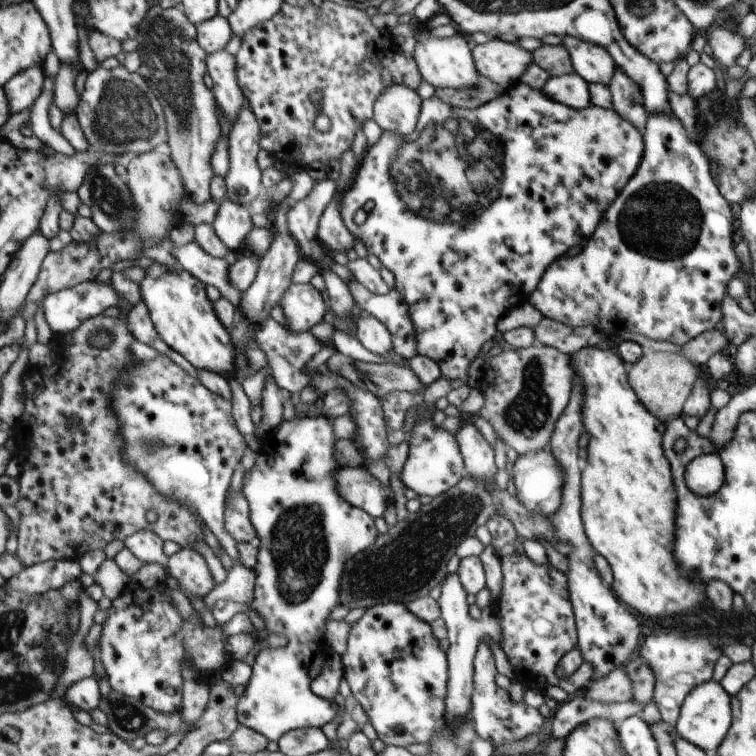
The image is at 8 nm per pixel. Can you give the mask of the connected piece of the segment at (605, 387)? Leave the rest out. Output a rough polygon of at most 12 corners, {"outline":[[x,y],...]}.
{"outline":[[612,349],[571,356],[584,388],[583,524],[612,590],[648,618],[704,586],[672,560],[665,421]]}

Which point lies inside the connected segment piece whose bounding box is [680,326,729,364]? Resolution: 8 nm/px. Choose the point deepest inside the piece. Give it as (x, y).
(700, 349)

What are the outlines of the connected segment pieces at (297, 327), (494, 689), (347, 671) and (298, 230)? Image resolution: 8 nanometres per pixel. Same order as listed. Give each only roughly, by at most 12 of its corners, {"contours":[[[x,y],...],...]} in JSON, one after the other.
{"contours":[[[311,283],[290,284],[278,305],[284,327],[310,332],[324,298]],[[482,640],[468,720],[495,748],[540,734],[544,718],[496,685]],[[400,603],[351,624],[344,678],[377,738],[428,744],[446,654]],[[315,181],[304,200],[292,201],[288,228],[303,259],[332,271],[333,254],[316,232],[337,182]]]}

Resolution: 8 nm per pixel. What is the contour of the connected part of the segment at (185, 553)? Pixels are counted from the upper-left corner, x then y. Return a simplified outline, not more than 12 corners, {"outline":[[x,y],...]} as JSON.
{"outline":[[182,548],[169,574],[190,599],[206,598],[216,584],[204,555]]}

